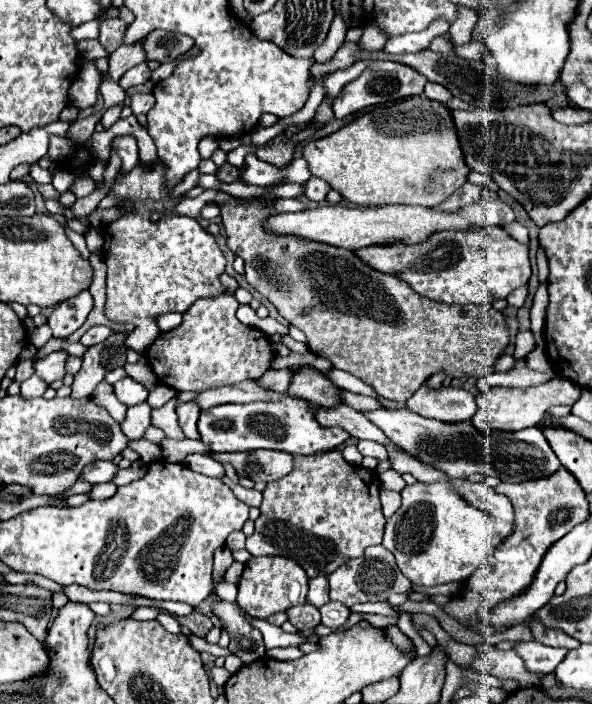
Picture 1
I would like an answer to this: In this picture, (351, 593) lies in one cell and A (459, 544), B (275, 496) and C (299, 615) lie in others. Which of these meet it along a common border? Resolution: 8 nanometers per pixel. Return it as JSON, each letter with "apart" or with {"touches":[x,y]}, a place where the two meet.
{"A":{"touches":[396,563]},"B":{"touches":[352,557]},"C":"apart"}

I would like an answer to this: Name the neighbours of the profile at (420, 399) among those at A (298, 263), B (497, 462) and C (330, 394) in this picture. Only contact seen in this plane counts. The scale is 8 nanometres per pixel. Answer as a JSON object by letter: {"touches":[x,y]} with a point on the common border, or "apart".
{"A":{"touches":[414,393]},"B":{"touches":[436,419]},"C":"apart"}

